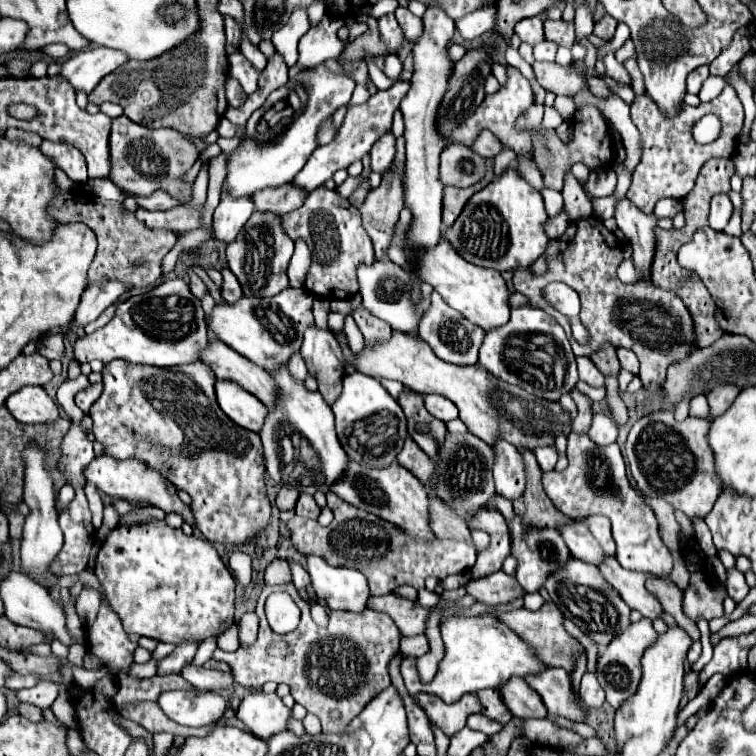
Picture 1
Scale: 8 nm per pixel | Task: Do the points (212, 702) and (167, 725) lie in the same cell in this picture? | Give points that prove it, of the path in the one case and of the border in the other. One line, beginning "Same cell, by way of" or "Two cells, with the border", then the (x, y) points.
Two cells, with the border (157, 702), (169, 719), (182, 726), (192, 728), (204, 727), (212, 722), (223, 719)

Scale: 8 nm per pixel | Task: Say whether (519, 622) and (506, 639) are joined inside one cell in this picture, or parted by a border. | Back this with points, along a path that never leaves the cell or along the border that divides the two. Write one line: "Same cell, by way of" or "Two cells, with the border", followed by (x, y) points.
Two cells, with the border (486, 614), (496, 615), (501, 621), (504, 621), (519, 637), (523, 638), (523, 641), (526, 641), (533, 647), (539, 659), (542, 659), (548, 667)

